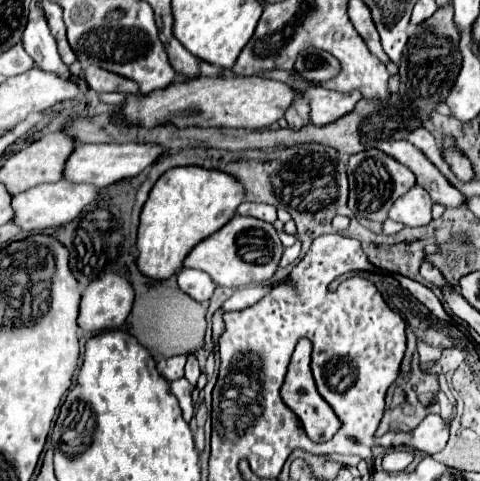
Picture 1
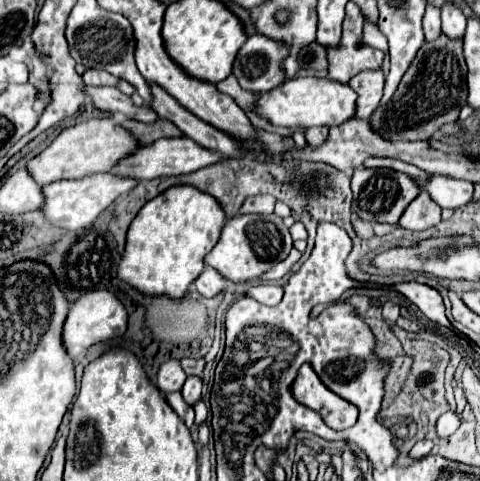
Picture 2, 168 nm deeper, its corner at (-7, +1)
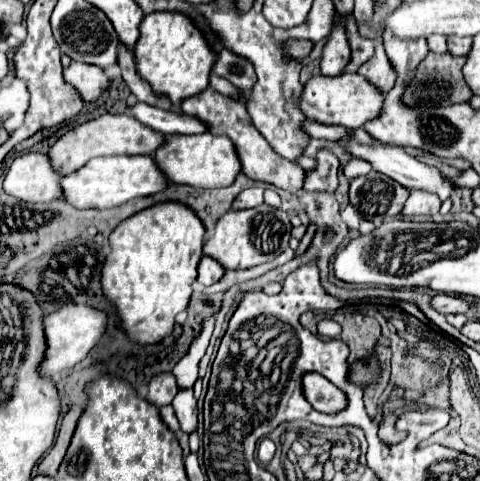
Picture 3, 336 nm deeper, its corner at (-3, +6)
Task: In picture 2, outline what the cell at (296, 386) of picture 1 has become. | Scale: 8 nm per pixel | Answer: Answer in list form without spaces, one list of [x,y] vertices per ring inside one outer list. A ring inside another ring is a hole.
[[[308,363],[300,367],[298,377],[292,383],[292,397],[304,407],[320,413],[322,421],[330,429],[342,431],[356,423],[358,409],[348,401],[336,397],[330,389],[326,389]]]

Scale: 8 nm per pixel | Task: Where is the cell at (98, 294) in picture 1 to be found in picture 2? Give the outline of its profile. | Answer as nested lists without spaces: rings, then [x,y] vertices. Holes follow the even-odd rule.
[[[94,289],[84,293],[78,301],[68,311],[68,319],[64,323],[64,343],[68,351],[78,351],[78,349],[88,349],[94,343],[122,337],[128,325],[128,313],[124,303],[108,289]]]

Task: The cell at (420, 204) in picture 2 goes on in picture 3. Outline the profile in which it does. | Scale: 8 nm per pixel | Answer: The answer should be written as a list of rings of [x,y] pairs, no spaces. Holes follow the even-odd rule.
[[[412,190],[402,212],[406,216],[412,216],[412,214],[436,214],[438,210],[440,210],[440,198],[436,194],[426,190]]]

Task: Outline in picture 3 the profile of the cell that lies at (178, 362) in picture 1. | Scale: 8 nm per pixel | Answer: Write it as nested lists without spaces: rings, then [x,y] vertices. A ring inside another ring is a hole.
[[[158,374],[148,384],[146,400],[160,408],[160,406],[172,404],[176,392],[178,392],[178,388],[176,388],[176,380],[172,380],[172,374]]]

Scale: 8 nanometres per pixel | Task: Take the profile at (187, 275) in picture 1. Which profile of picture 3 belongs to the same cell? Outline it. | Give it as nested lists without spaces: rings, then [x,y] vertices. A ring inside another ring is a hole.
[[[202,256],[200,264],[198,264],[198,282],[208,286],[208,284],[214,284],[216,280],[220,280],[220,276],[224,276],[224,268],[212,256]]]

